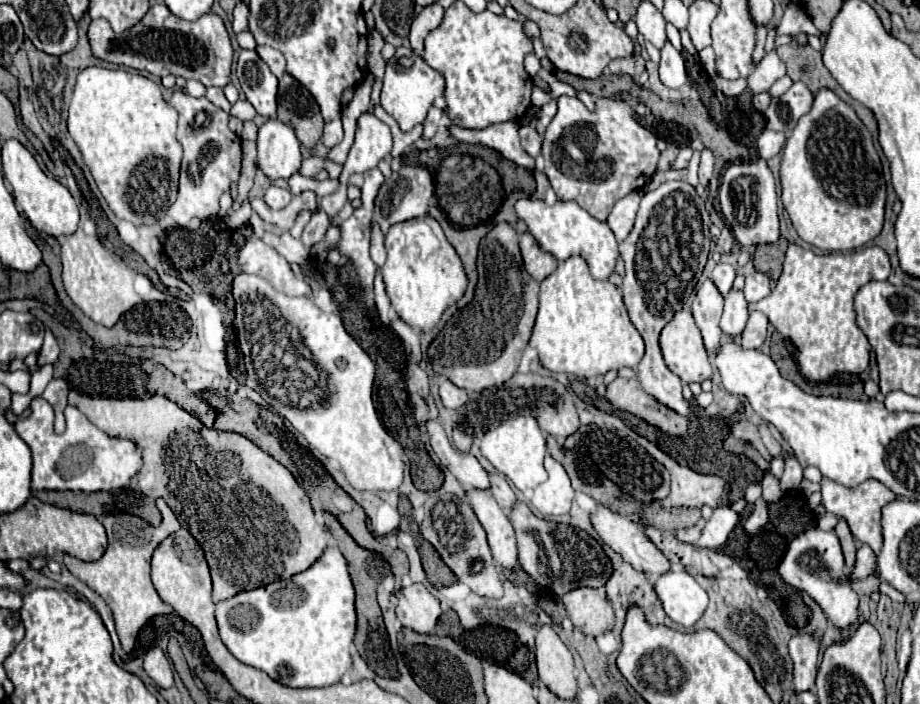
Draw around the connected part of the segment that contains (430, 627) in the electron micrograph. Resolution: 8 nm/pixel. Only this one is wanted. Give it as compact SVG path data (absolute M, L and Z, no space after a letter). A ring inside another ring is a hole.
M422 583L402 587L396 593L396 597L398 597L396 615L400 623L416 633L432 635L438 617L442 615L440 601Z

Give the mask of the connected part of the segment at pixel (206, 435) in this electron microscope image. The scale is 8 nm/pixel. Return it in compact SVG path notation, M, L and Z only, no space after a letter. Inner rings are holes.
M70 391L68 405L78 407L90 419L90 423L94 423L106 435L130 439L138 447L142 455L142 471L130 479L130 487L134 491L142 491L144 495L164 499L178 517L180 525L186 527L202 545L212 573L212 599L216 603L230 599L240 591L290 579L292 575L312 567L326 551L332 535L322 523L316 521L304 489L284 465L274 461L246 437L208 429L194 415L160 395L148 399L110 399Z

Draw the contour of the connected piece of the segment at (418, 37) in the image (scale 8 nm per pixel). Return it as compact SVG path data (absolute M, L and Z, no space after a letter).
M434 3L434 5L424 7L424 9L416 15L416 19L412 21L408 39L410 39L412 49L414 49L418 55L424 53L424 39L426 39L426 35L428 35L430 31L434 31L434 29L440 27L442 15L444 15L442 5L440 5L440 3Z

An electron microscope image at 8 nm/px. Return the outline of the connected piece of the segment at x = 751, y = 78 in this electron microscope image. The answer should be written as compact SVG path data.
M776 50L764 55L764 59L756 65L756 69L748 75L748 89L756 95L762 91L768 91L772 87L772 83L780 77L786 75L786 67L784 63L778 59Z

